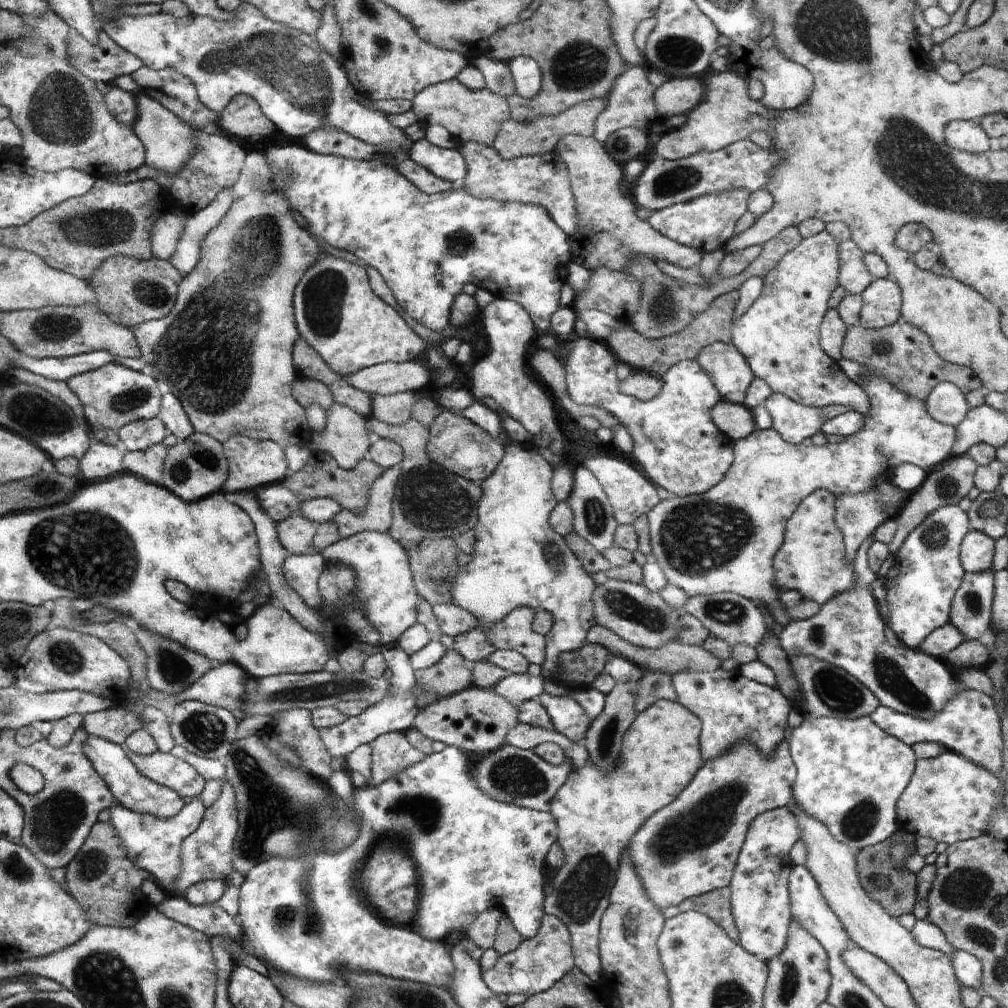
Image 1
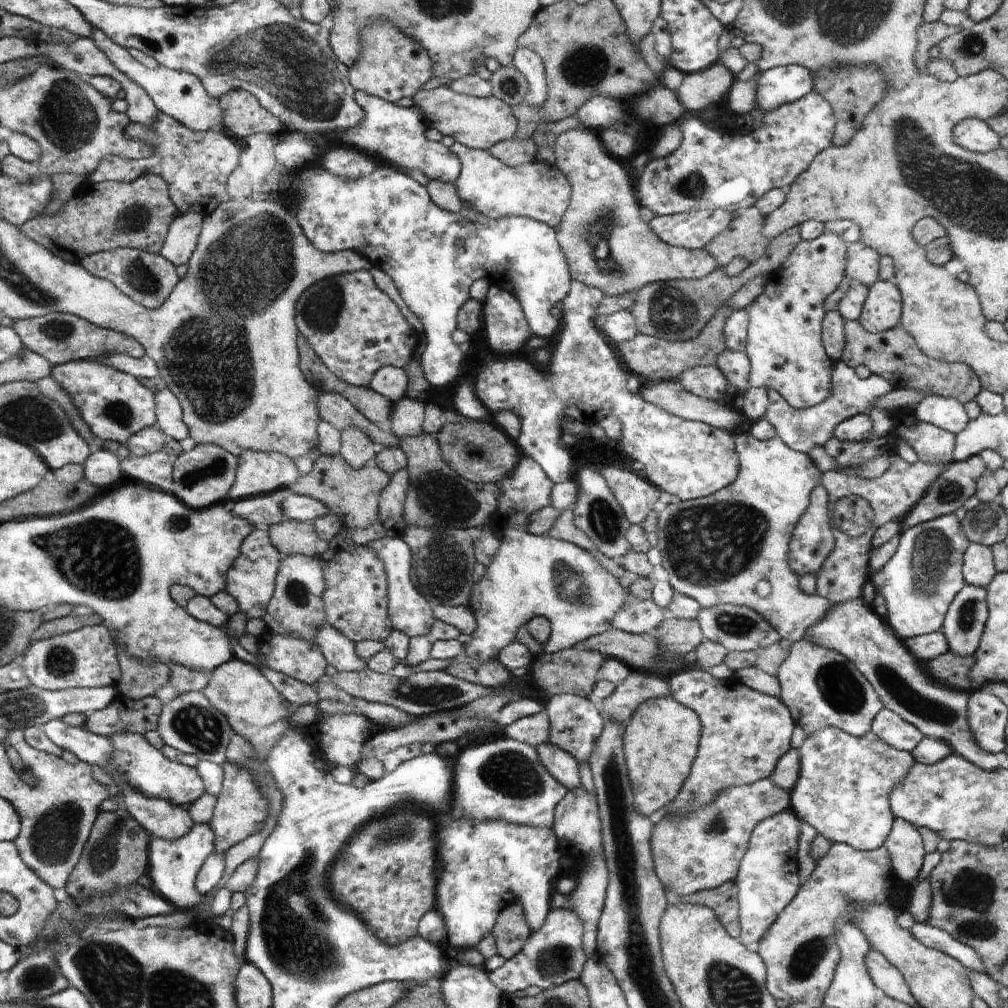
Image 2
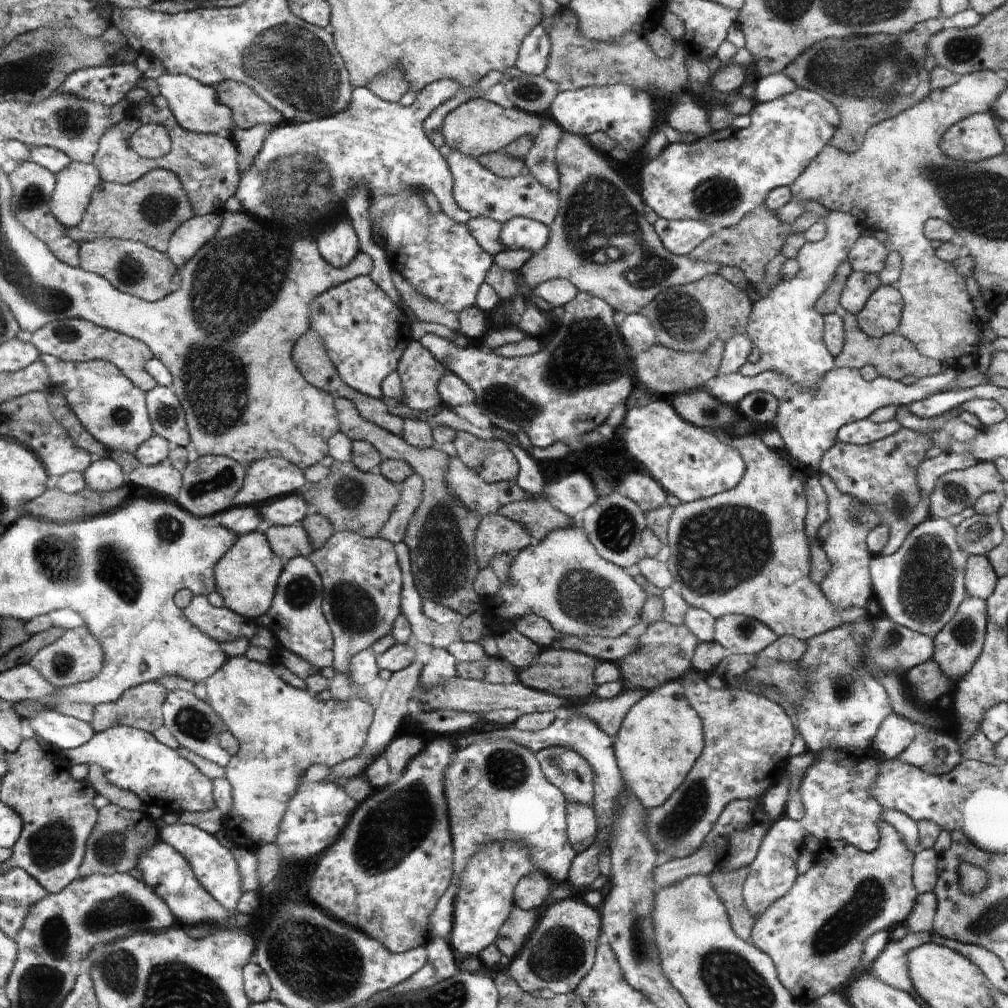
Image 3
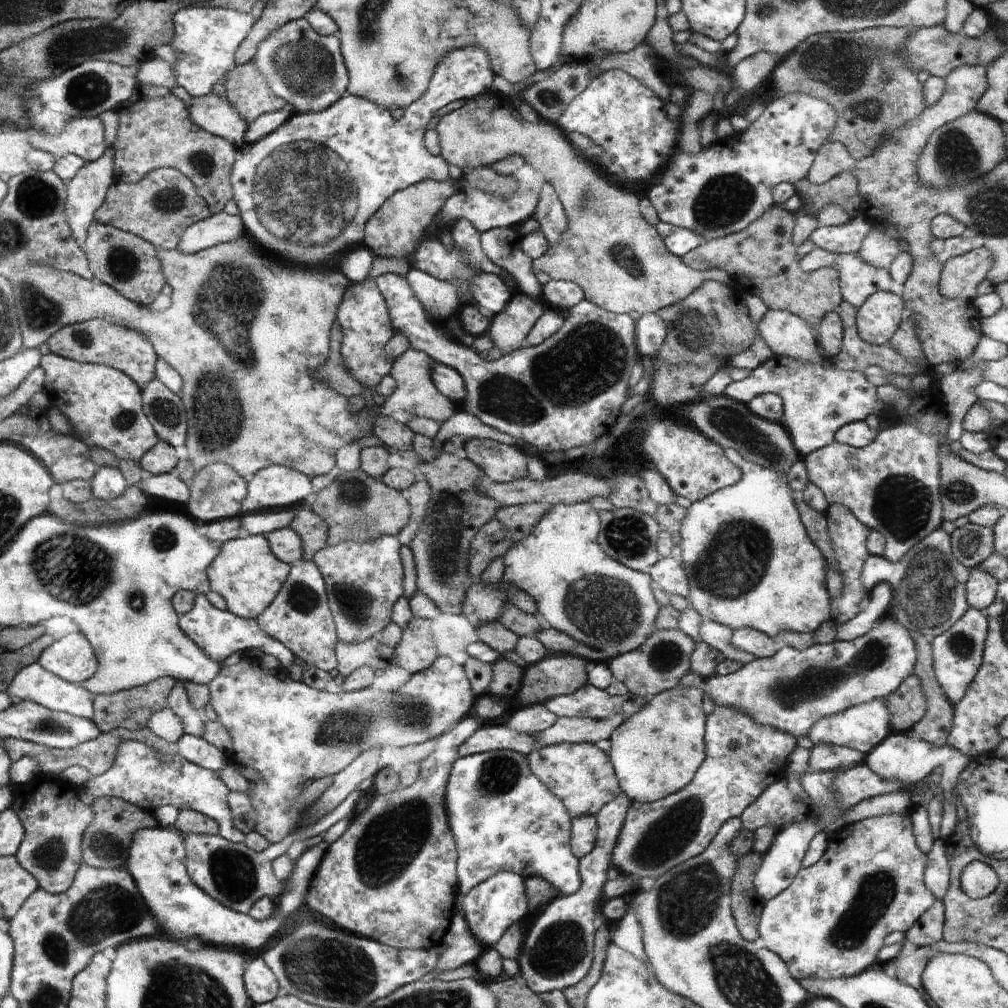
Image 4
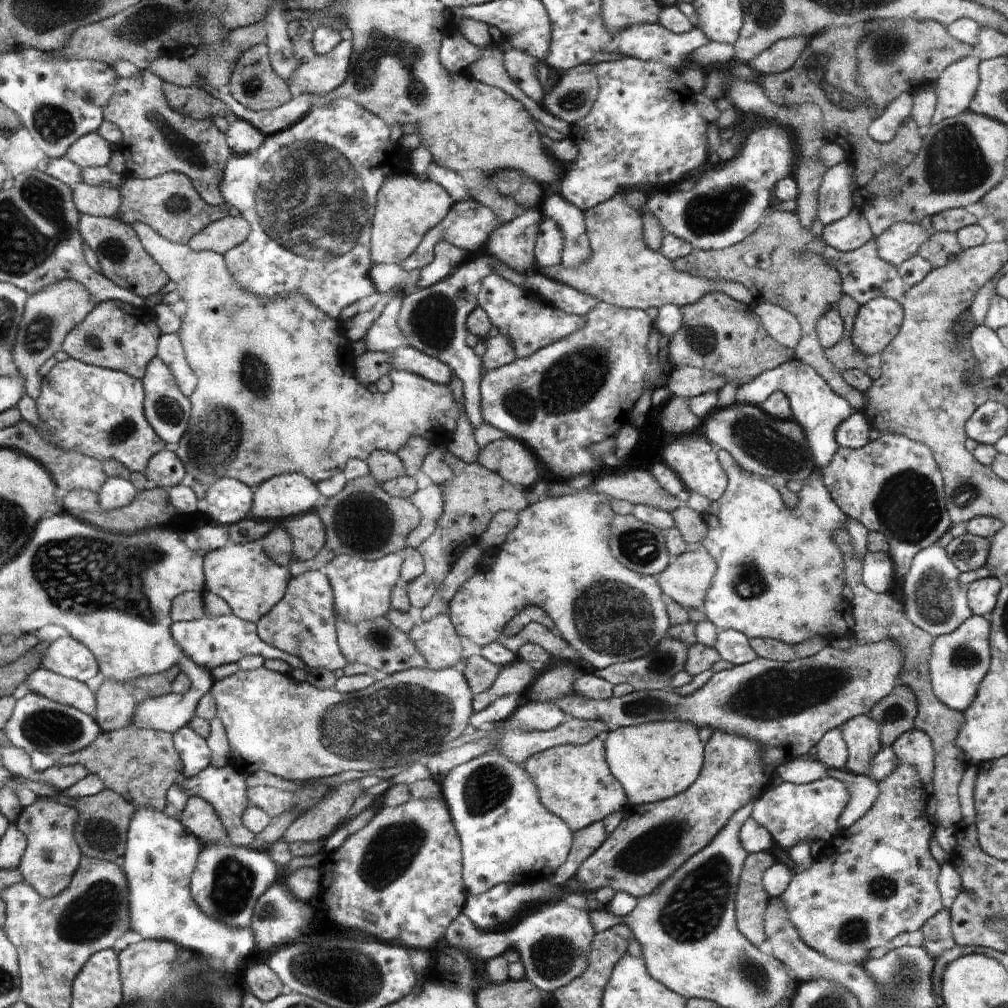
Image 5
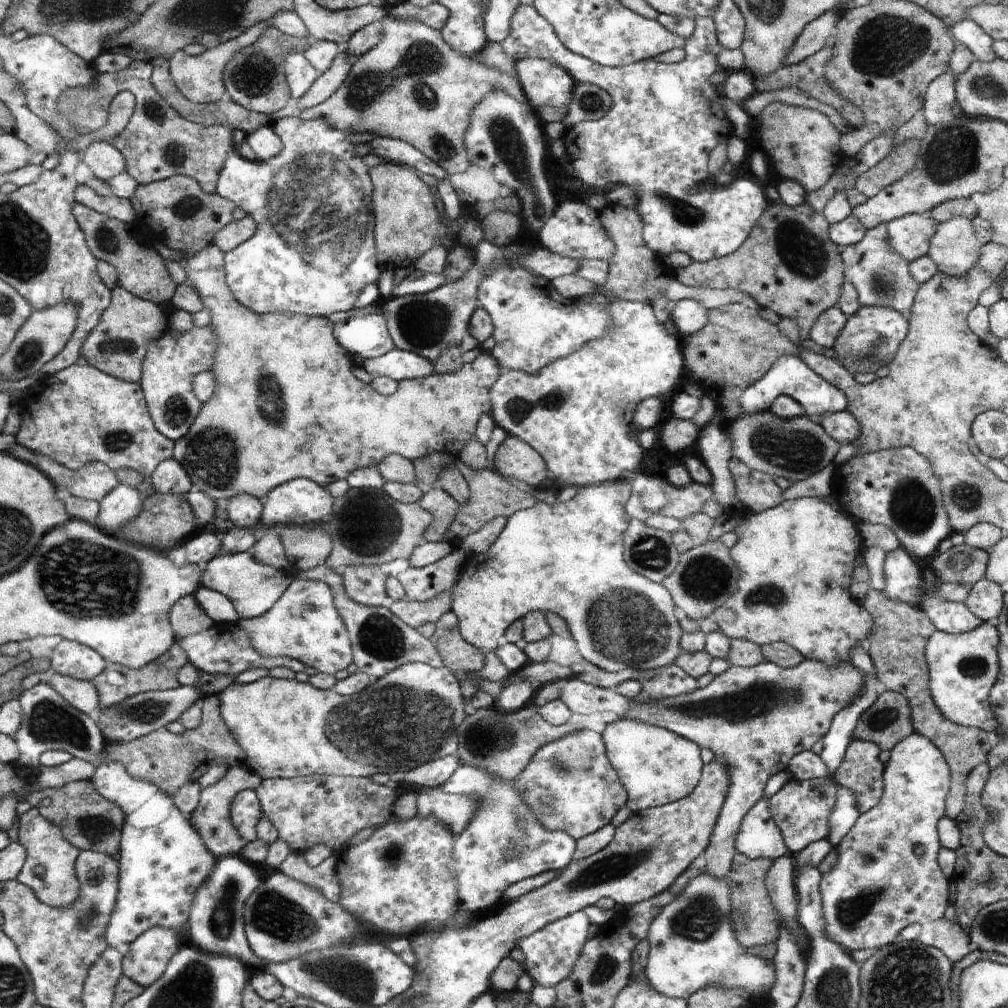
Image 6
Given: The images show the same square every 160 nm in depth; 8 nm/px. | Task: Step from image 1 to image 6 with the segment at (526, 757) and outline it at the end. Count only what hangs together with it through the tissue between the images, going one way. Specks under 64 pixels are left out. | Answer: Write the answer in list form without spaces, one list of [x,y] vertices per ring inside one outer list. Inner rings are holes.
[[[460,764],[438,788],[446,794],[476,793],[483,798],[475,819],[455,840],[452,874],[458,886],[462,913],[478,915],[503,899],[503,894],[515,882],[549,870],[562,870],[571,864],[578,842],[564,831],[548,831],[544,828],[519,794],[515,779],[509,781]]]

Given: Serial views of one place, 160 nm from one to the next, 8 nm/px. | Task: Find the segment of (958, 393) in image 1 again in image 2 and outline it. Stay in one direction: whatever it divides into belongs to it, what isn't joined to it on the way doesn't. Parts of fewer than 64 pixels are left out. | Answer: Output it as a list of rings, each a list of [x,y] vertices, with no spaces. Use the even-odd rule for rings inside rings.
[[[928,395],[913,410],[920,420],[952,435],[962,432],[969,422],[965,405],[950,396]]]

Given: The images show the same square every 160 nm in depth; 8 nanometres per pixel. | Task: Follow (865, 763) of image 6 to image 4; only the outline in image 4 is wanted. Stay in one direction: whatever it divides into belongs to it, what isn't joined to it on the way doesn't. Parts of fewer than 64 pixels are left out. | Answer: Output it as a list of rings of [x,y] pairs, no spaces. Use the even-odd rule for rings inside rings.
[[[874,699],[861,705],[846,709],[840,715],[824,717],[816,722],[808,738],[814,745],[820,743],[832,743],[836,746],[854,748],[867,755],[876,746],[882,744],[890,736],[890,712],[888,712],[884,699]]]

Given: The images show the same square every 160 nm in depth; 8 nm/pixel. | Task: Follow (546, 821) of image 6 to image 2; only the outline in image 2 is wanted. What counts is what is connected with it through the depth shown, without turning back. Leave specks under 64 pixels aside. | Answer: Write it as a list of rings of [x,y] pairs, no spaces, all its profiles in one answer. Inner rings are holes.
[[[542,743],[535,747],[539,754],[539,760],[549,774],[568,790],[575,790],[583,786],[582,776],[579,770],[579,761],[567,751],[551,743]]]

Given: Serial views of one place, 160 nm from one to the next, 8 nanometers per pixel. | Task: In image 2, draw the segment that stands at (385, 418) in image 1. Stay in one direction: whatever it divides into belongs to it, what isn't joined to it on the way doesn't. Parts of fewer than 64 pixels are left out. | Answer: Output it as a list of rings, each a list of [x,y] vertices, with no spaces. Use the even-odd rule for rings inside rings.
[[[405,395],[398,402],[391,404],[390,421],[392,433],[396,437],[419,436],[423,433],[424,408],[427,402],[409,398]]]

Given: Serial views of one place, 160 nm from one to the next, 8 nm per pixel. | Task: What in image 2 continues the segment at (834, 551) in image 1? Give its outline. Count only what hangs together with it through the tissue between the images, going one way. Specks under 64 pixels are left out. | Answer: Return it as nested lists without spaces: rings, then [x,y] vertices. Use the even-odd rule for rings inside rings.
[[[820,485],[811,494],[810,507],[807,513],[800,518],[792,534],[790,545],[791,568],[800,577],[804,576],[804,574],[814,574],[816,577],[827,562],[830,552],[832,552],[834,546],[836,546],[834,536],[831,532],[833,519],[829,517],[828,504],[828,492]]]

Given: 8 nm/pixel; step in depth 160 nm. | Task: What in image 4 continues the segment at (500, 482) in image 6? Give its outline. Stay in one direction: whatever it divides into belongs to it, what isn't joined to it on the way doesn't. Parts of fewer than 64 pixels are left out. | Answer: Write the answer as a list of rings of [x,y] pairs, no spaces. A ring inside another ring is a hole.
[[[443,452],[432,462],[416,465],[431,485],[430,508],[423,529],[411,542],[411,549],[416,550],[415,566],[420,566],[419,592],[428,595],[440,612],[460,615],[466,591],[473,584],[468,572],[471,542],[502,506],[480,490],[483,480],[488,480],[486,474],[462,454]]]

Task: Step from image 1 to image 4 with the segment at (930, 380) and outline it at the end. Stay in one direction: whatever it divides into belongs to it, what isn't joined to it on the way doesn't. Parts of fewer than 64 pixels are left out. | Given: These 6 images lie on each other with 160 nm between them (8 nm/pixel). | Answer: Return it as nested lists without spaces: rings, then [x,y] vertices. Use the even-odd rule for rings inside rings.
[[[843,301],[840,304],[840,318],[843,321],[842,350],[831,358],[830,364],[847,371],[860,371],[861,373],[875,364],[884,368],[888,373],[897,375],[920,374],[922,367],[908,362],[899,355],[889,344],[873,345],[860,338],[854,319],[855,306]]]

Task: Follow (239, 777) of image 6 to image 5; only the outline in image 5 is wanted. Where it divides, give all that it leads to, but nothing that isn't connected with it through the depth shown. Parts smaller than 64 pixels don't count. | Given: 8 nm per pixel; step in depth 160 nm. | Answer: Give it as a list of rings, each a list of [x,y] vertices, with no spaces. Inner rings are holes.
[[[190,795],[179,821],[203,846],[227,840],[227,830],[216,814],[215,808],[200,795]]]

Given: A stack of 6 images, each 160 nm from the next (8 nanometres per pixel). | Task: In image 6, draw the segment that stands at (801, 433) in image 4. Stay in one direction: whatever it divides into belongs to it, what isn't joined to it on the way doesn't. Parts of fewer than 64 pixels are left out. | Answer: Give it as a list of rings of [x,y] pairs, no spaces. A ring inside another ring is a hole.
[[[799,355],[782,356],[776,360],[766,376],[756,381],[742,394],[739,398],[740,406],[743,407],[744,414],[748,415],[768,411],[780,395],[789,396],[799,402],[805,410],[805,415],[818,424],[822,414],[846,411],[850,404],[847,395],[839,387],[816,374],[816,371],[812,370]]]

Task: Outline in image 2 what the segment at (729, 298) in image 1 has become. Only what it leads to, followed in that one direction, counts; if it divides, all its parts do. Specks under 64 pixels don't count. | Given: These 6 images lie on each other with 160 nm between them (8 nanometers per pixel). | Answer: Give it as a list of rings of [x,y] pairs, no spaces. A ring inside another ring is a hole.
[[[756,276],[752,280],[748,280],[743,289],[736,293],[731,301],[724,302],[720,306],[715,317],[704,326],[701,334],[692,340],[684,341],[668,341],[649,335],[636,334],[632,340],[628,342],[617,343],[617,349],[620,350],[621,358],[628,364],[628,368],[632,370],[634,375],[637,375],[641,381],[668,381],[677,380],[678,376],[686,370],[686,368],[694,368],[694,366],[715,366],[718,354],[727,348],[726,336],[724,328],[726,320],[732,312],[745,308],[750,305],[764,290],[767,276]]]

